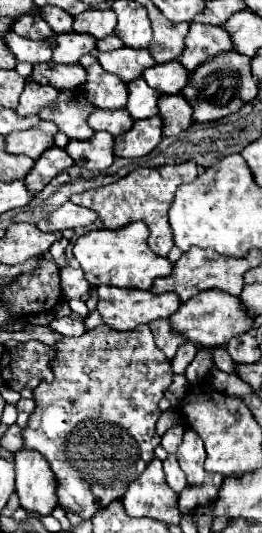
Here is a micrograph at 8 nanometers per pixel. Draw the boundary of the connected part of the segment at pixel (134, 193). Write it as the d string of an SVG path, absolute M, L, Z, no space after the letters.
M185 162L185 164L177 164L177 166L161 166L161 168L135 168L131 174L127 174L125 178L121 178L109 186L71 196L71 202L85 206L89 210L95 210L99 214L101 222L105 224L105 228L109 228L109 230L117 230L135 220L143 220L151 232L149 240L147 240L151 250L159 256L167 256L169 250L175 246L173 232L171 232L169 220L167 220L167 212L175 198L175 190L181 184L193 182L195 178L197 178L195 162Z

